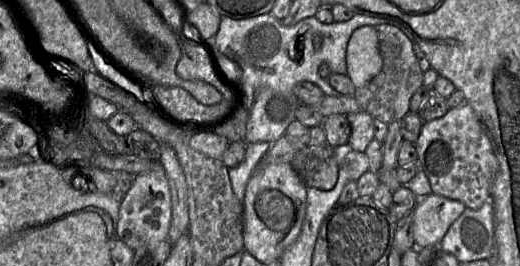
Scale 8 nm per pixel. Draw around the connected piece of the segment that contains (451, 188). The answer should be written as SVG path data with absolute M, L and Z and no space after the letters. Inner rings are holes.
M464 102L462 105L457 106L456 108L449 109L442 117L425 122L420 130L418 139L415 142L415 147L418 154L418 171L423 171L427 176L431 186L431 193L446 197L448 199L460 201L466 206L466 208L474 210L479 209L486 201L490 201L491 187L498 170L498 164L493 154L489 138L487 137L473 109L468 103Z

